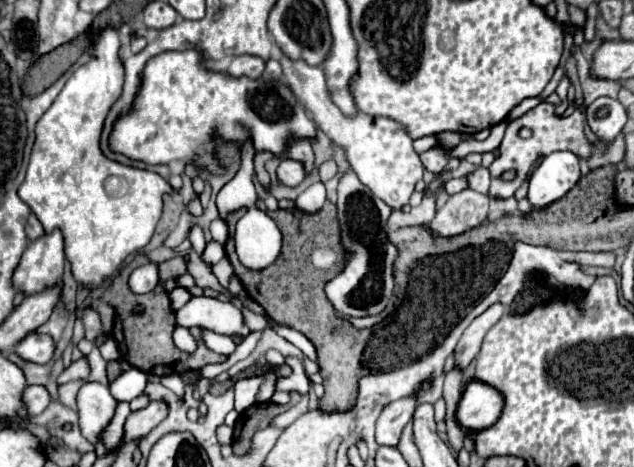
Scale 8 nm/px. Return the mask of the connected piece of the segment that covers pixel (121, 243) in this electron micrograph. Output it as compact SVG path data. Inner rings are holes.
M114 27L98 29L90 37L90 41L92 41L92 47L90 47L92 59L88 63L80 65L70 75L70 79L66 81L60 95L54 99L50 109L36 123L36 143L34 143L32 157L28 163L26 179L20 185L18 195L36 213L36 217L44 225L46 233L50 233L54 229L62 231L64 245L66 245L66 257L72 263L72 273L74 273L76 281L80 285L98 287L98 285L102 285L104 279L108 279L122 265L122 261L130 253L140 251L142 247L148 245L148 241L154 233L154 227L160 219L160 213L162 213L162 195L164 193L172 194L174 190L168 181L162 179L158 173L126 167L126 165L110 161L102 155L100 133L102 133L102 125L104 125L104 119L106 119L112 103L122 93L124 65L118 55L120 39L118 39L118 31ZM108 177L122 179L128 185L128 191L124 195L110 195L106 191Z

